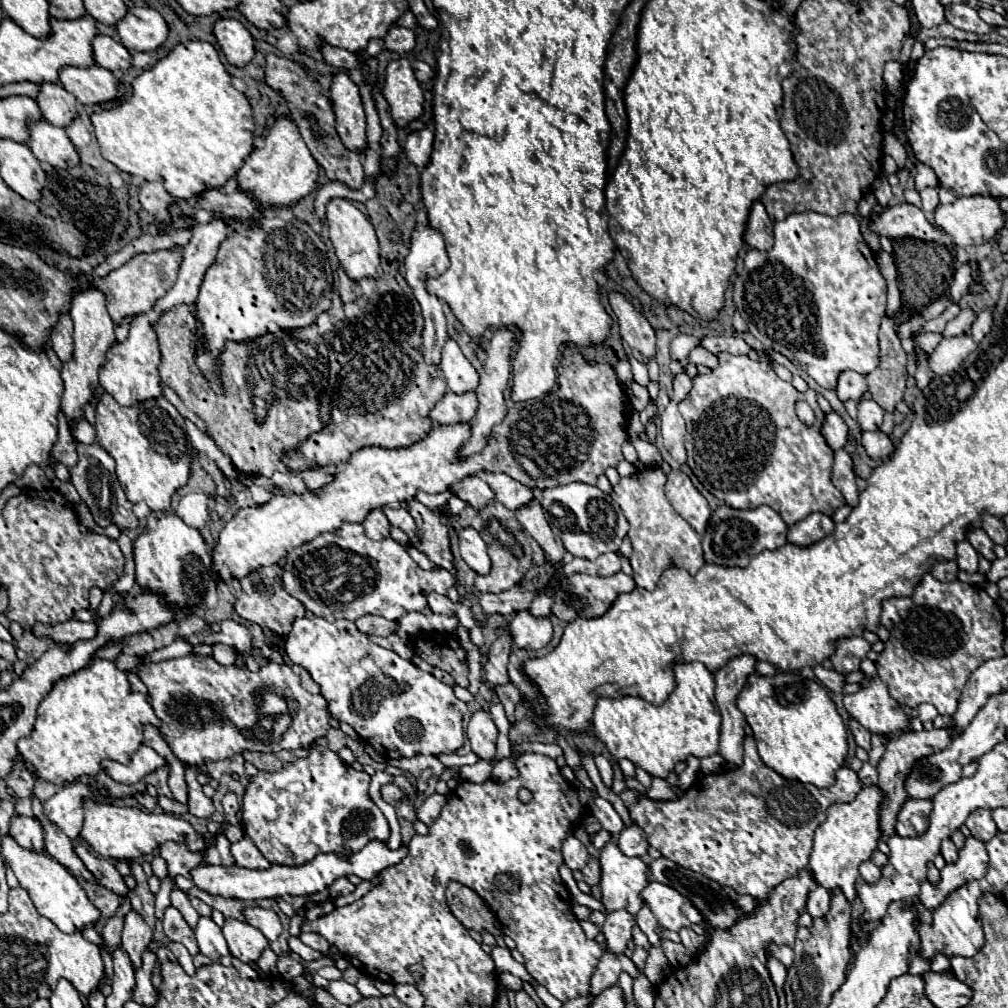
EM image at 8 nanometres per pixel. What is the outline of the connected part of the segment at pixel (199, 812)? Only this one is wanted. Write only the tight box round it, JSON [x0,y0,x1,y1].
[185,767,215,817]

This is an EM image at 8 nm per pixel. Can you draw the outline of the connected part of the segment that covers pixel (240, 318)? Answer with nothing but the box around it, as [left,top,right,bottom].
[195,215,333,393]

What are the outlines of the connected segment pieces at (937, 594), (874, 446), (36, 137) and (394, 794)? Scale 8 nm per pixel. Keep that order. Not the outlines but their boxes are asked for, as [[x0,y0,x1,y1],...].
[[877,573,1005,717],[863,431,895,459],[27,121,79,169],[381,783,403,805]]

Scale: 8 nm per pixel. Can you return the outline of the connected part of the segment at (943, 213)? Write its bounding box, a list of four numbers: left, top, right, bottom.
[933,195,1007,245]

